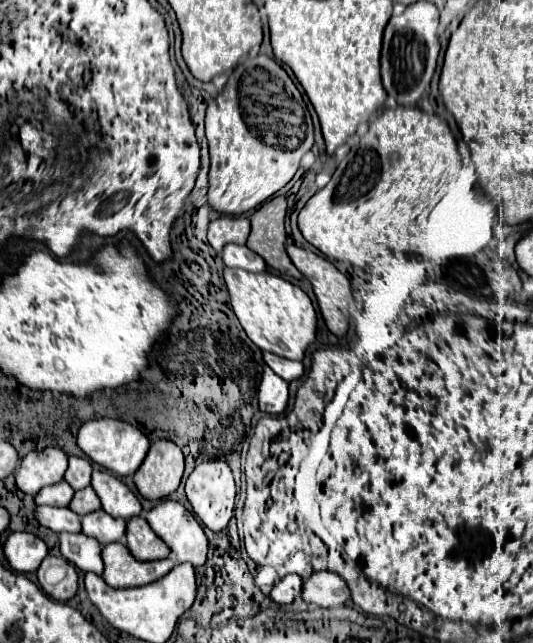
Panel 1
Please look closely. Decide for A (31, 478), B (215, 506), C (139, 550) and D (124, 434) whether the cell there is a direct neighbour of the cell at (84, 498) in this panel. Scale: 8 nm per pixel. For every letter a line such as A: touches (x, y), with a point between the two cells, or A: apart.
A: apart
B: apart
C: apart
D: apart

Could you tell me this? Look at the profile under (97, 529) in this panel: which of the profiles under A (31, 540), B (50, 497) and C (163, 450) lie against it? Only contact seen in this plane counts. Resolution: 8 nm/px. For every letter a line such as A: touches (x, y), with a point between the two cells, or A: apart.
A: apart
B: apart
C: apart

